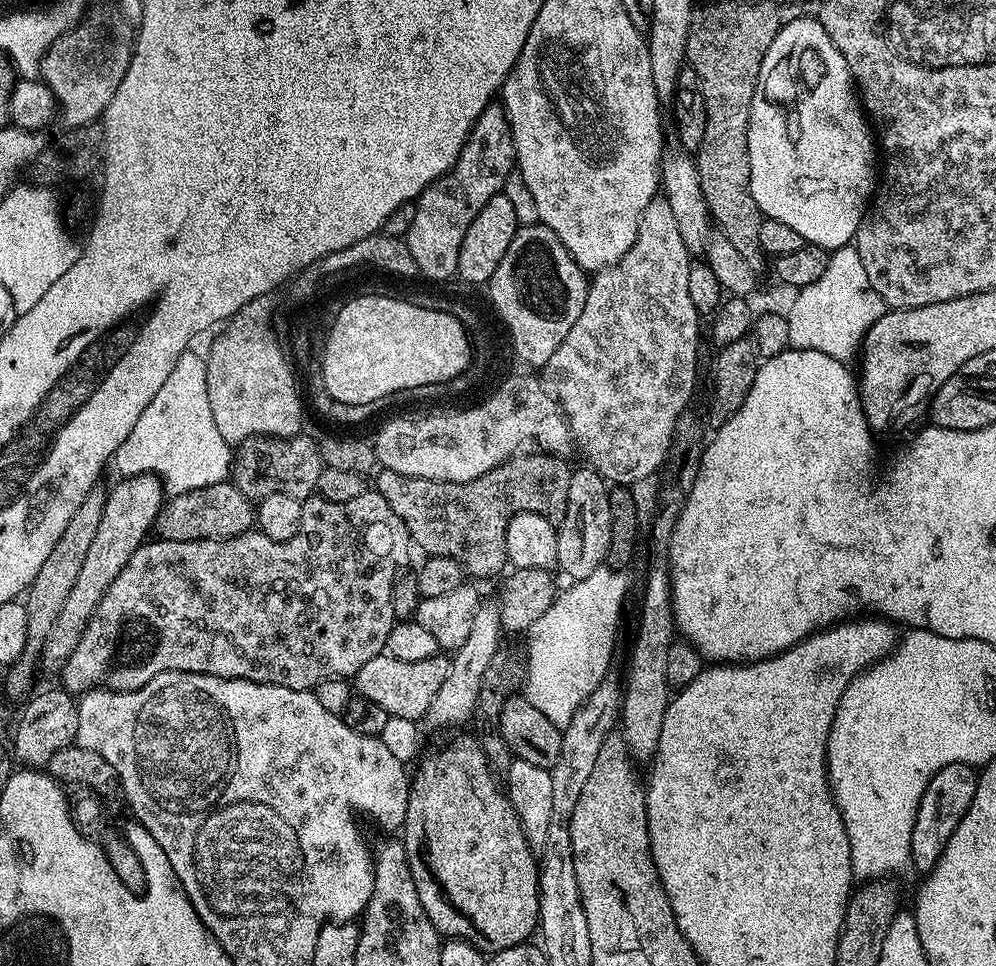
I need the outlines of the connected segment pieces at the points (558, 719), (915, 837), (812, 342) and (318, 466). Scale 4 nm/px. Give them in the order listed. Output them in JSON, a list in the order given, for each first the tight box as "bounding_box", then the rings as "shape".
[{"bounding_box":[523,566,628,730],"shape":[[[607,566],[596,568],[594,574],[575,581],[574,587],[580,591],[580,609],[564,598],[557,599],[527,630],[528,678],[523,695],[562,730],[584,705],[584,699],[609,675],[616,627],[628,596],[628,574]]]},{"bounding_box":[912,764,978,870],"shape":[[[951,764],[942,769],[924,791],[916,829],[912,835],[912,855],[915,863],[920,863],[924,870],[930,870],[940,861],[946,850],[946,842],[950,842],[954,830],[958,830],[958,822],[962,822],[966,810],[970,810],[970,802],[974,802],[977,779],[978,772],[973,765]]]},{"bounding_box":[786,246,886,362],"shape":[[[855,246],[835,249],[829,255],[826,274],[822,274],[818,282],[799,289],[795,296],[792,309],[786,312],[791,347],[818,350],[845,362],[851,361],[851,356],[855,357],[861,351],[865,334],[886,311],[885,302],[874,290]]]},{"bounding_box":[230,434,324,502],"shape":[[[307,434],[284,439],[253,438],[235,449],[230,480],[253,502],[279,492],[303,502],[316,492],[318,478],[324,469],[317,441],[312,441]]]}]

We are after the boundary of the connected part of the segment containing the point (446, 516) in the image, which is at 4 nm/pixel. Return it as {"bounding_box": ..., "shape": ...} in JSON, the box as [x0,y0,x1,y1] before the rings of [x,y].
{"bounding_box":[375,451,573,577],"shape":[[[533,451],[533,456],[517,454],[502,462],[494,470],[482,474],[482,478],[474,478],[474,482],[438,482],[426,478],[410,478],[406,474],[398,474],[385,468],[377,471],[375,491],[379,492],[386,502],[390,502],[390,510],[402,518],[411,543],[416,544],[428,556],[445,556],[454,558],[460,563],[469,577],[496,576],[509,563],[506,550],[506,530],[510,518],[519,512],[542,514],[547,520],[559,522],[563,520],[568,505],[570,482],[573,469],[568,468],[568,460],[555,454]]]}

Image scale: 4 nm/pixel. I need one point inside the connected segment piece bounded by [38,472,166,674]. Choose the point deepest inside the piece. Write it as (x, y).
(133, 505)

